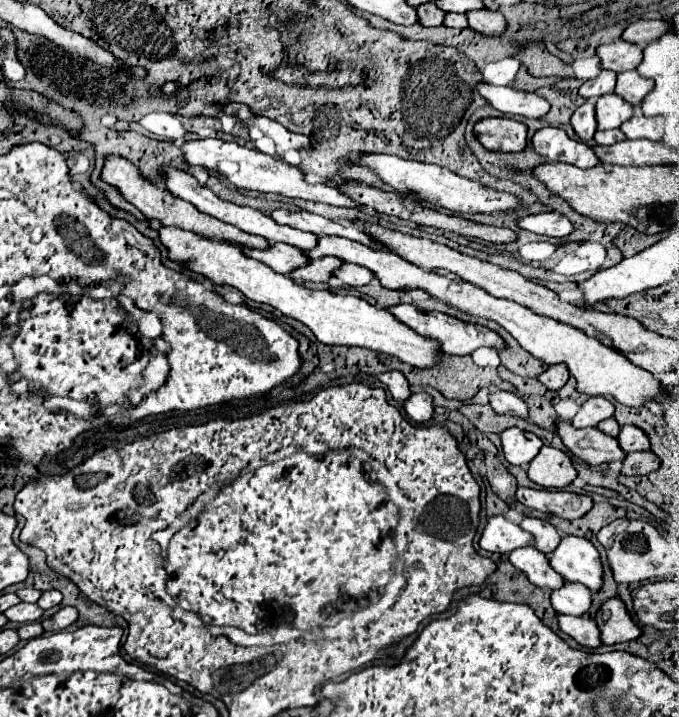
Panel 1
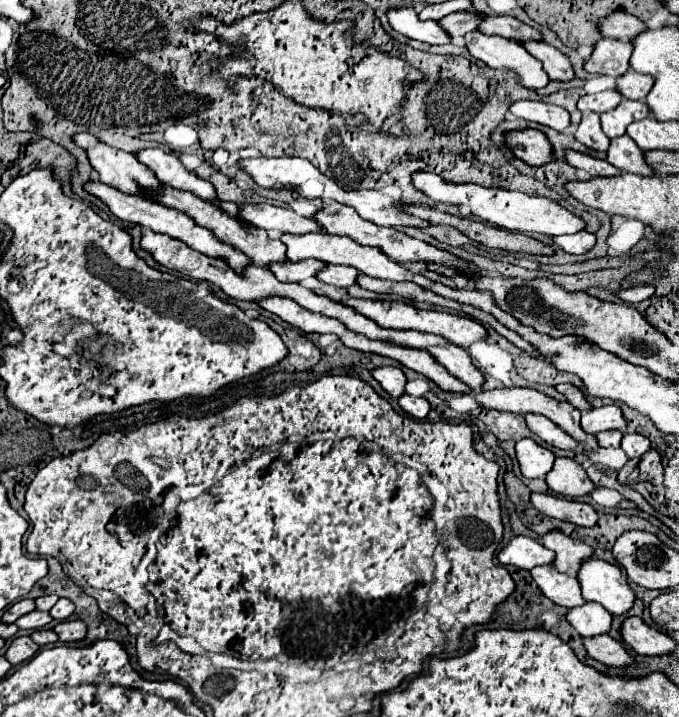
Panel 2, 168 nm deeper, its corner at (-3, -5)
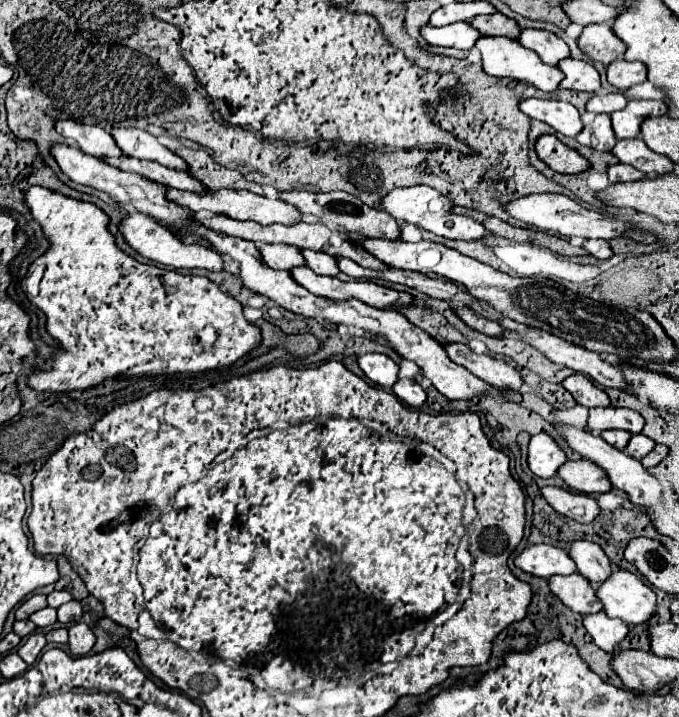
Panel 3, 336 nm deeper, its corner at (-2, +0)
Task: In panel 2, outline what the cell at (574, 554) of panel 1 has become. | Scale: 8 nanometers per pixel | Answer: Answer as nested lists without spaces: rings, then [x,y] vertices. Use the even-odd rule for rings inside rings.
[[[591,556],[583,566],[579,566],[577,580],[581,584],[583,598],[599,602],[611,614],[625,614],[633,606],[635,594],[621,576],[621,568],[615,564]]]

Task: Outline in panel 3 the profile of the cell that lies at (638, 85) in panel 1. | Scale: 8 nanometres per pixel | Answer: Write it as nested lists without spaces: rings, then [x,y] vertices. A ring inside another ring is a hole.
[[[616,59],[608,65],[608,81],[626,91],[628,87],[646,81],[646,65],[640,61],[626,61],[626,59]]]

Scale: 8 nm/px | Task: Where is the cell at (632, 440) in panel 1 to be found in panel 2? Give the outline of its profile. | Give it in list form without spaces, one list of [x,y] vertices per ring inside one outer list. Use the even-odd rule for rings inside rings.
[[[625,434],[621,440],[621,448],[625,450],[625,454],[629,458],[637,458],[637,456],[643,456],[645,452],[649,452],[651,444],[649,444],[649,438],[645,438],[641,434]]]

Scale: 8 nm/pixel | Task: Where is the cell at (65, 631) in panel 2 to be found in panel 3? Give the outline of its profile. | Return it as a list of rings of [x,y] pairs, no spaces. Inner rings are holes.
[[[74,623],[68,627],[68,635],[70,635],[70,653],[80,657],[80,655],[86,655],[90,653],[90,649],[94,647],[96,643],[96,637],[92,633],[92,629],[86,625],[86,623]]]

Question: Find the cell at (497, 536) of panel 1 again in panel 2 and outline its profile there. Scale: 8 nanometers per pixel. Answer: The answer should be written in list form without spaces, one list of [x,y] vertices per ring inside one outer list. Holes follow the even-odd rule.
[[[511,536],[511,540],[497,554],[497,560],[501,564],[511,564],[523,570],[531,570],[533,566],[551,564],[553,556],[555,554],[549,548],[545,548],[541,542],[537,542],[535,538]]]

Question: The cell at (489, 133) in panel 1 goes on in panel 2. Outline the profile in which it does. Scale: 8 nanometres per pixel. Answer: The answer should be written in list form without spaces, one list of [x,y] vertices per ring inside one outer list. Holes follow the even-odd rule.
[[[513,130],[505,134],[505,146],[513,152],[515,158],[523,160],[525,164],[531,166],[541,166],[547,164],[551,156],[551,144],[547,136],[539,130]]]

